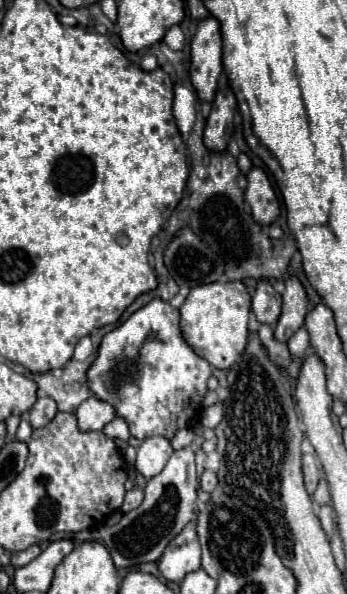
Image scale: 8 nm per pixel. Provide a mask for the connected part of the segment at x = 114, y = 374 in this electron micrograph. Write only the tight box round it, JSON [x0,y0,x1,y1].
[87,298,209,442]

